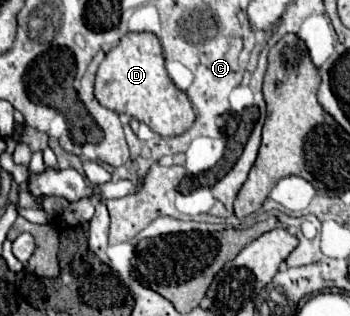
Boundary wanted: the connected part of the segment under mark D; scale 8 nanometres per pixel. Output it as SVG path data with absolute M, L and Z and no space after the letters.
M127 23L119 25L123 36L119 38L118 44L111 48L105 56L105 60L99 64L97 70L97 80L95 80L95 98L99 100L101 106L117 112L117 114L127 114L139 122L145 122L153 132L157 132L163 138L171 138L171 136L179 136L185 130L189 130L195 122L195 112L191 108L191 102L187 98L185 92L177 90L175 84L169 78L167 72L167 58L165 58L163 48L157 40L155 34L151 32L129 32Z

